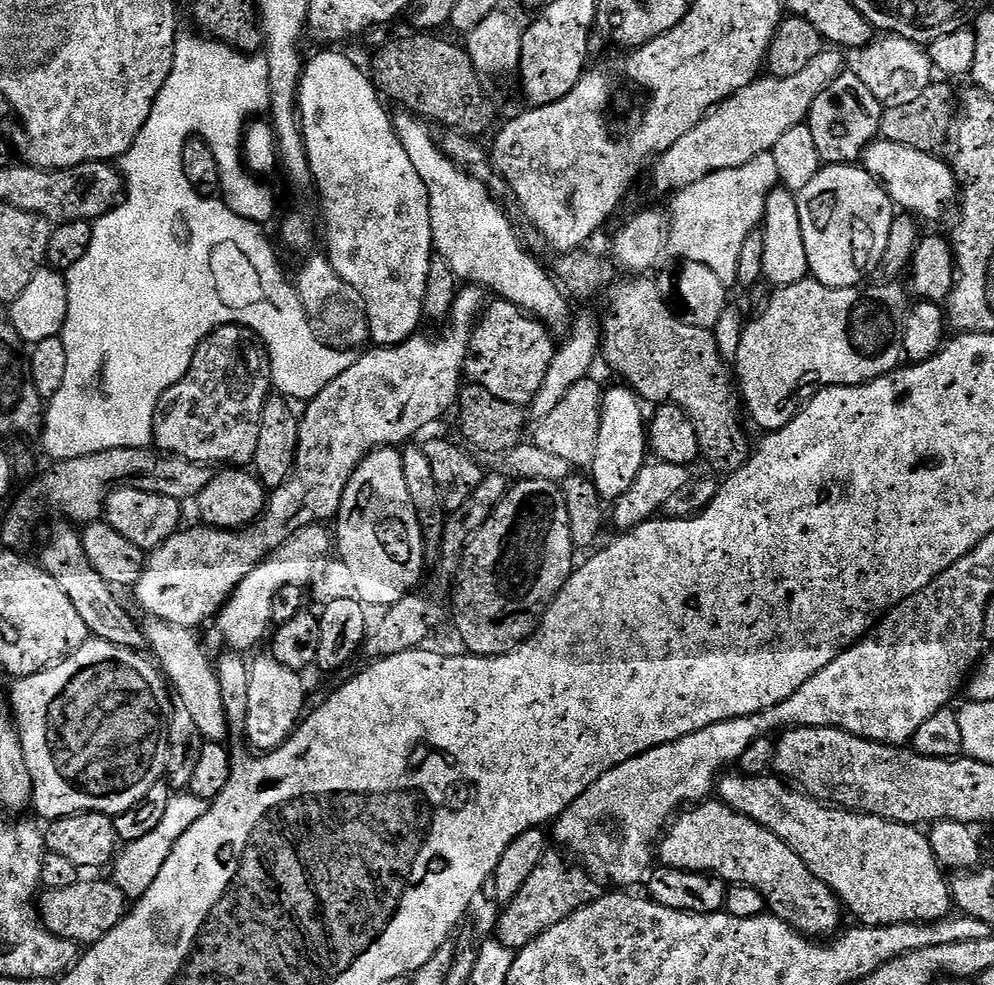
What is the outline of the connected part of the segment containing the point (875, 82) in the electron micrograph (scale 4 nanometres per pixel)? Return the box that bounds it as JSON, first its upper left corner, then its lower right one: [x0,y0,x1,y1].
[850,35,934,108]

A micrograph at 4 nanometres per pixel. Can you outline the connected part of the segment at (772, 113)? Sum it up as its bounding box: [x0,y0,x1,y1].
[652,50,845,194]

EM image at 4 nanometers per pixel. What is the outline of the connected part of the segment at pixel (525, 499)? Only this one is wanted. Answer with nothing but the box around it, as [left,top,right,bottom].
[450,480,574,656]

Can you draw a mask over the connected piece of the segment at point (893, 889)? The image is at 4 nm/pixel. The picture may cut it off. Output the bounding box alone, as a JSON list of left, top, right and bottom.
[718,774,954,928]

